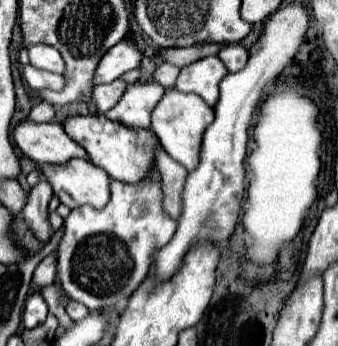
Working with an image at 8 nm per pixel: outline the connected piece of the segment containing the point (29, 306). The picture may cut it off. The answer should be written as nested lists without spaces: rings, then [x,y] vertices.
[[[36,291],[32,293],[28,299],[26,299],[26,307],[24,307],[24,327],[26,329],[34,329],[38,325],[42,325],[46,321],[46,315],[48,315],[48,307],[46,307],[46,301],[42,299],[42,295]]]

